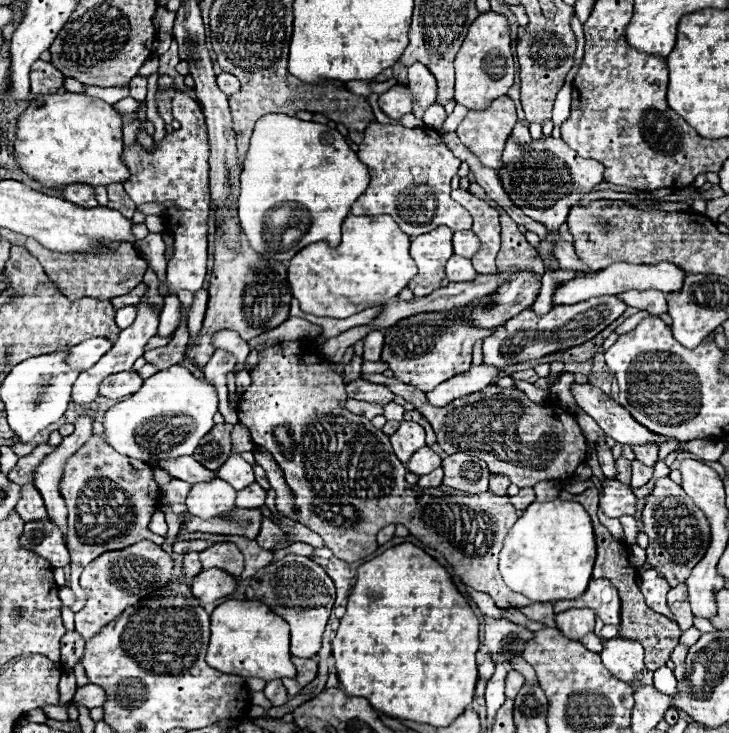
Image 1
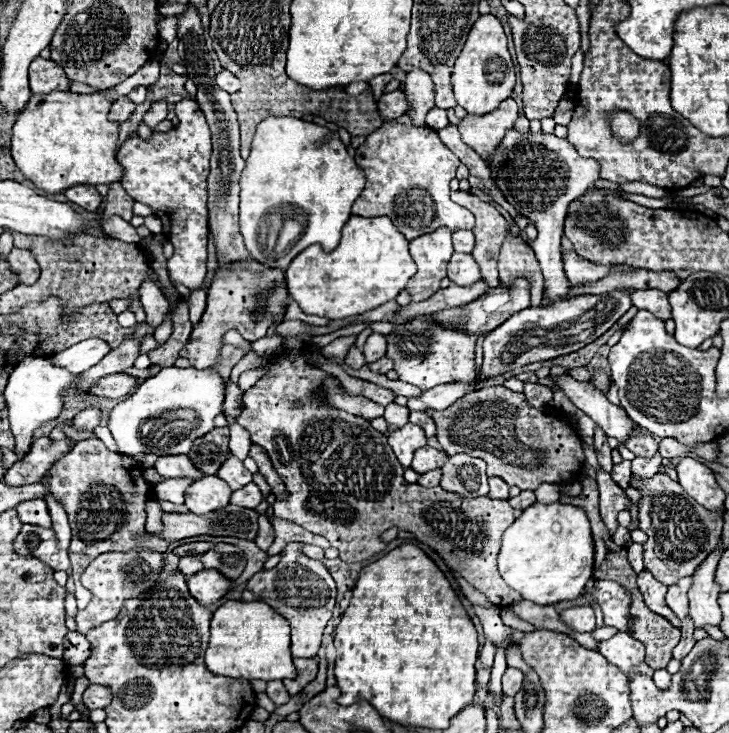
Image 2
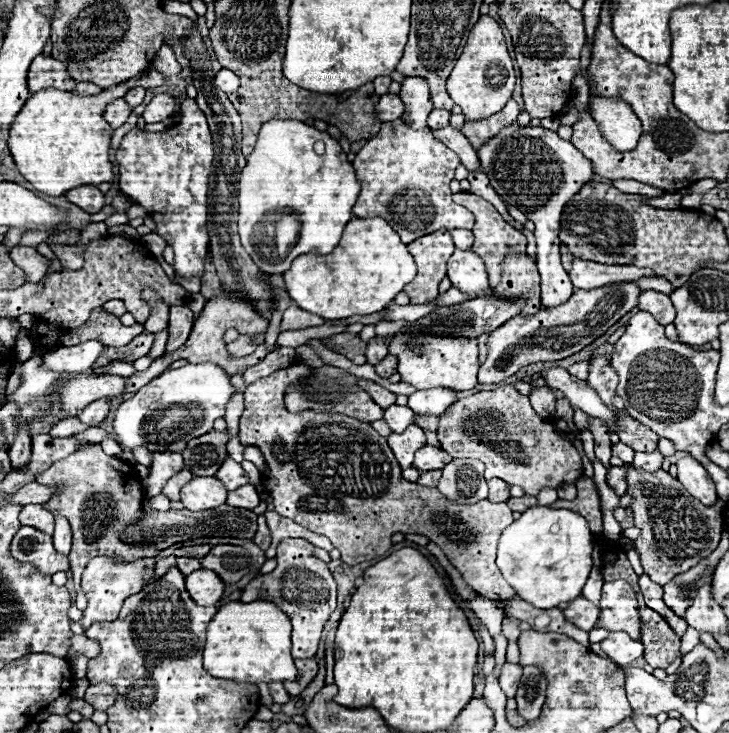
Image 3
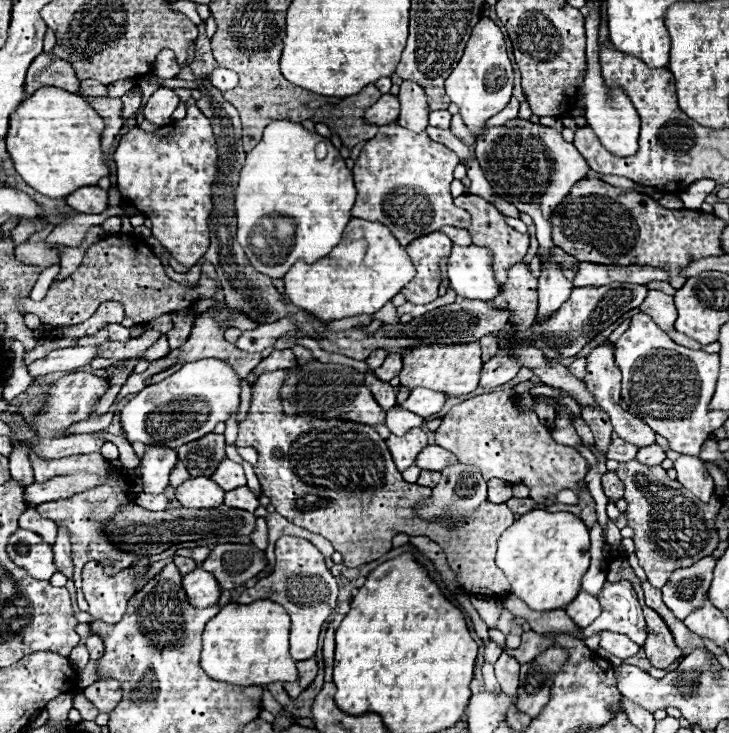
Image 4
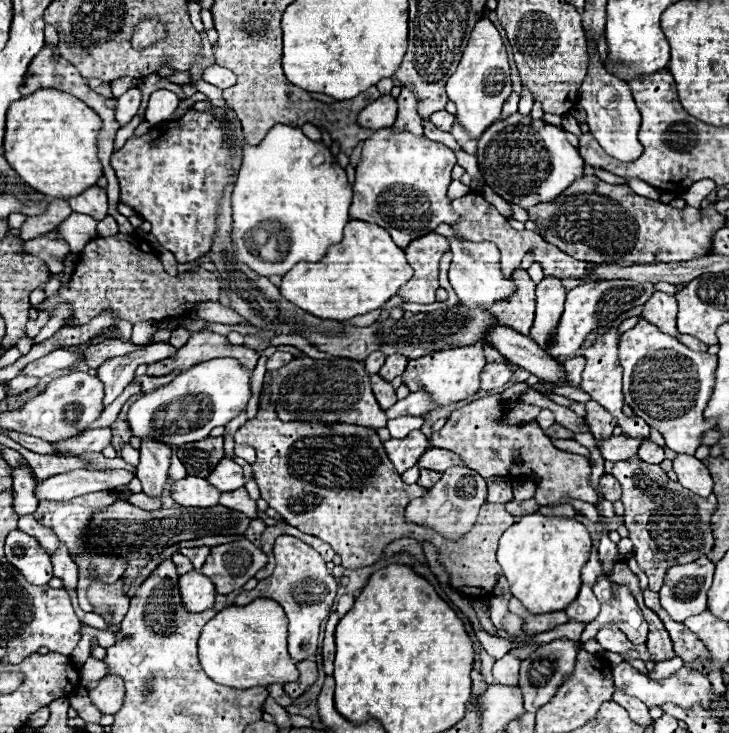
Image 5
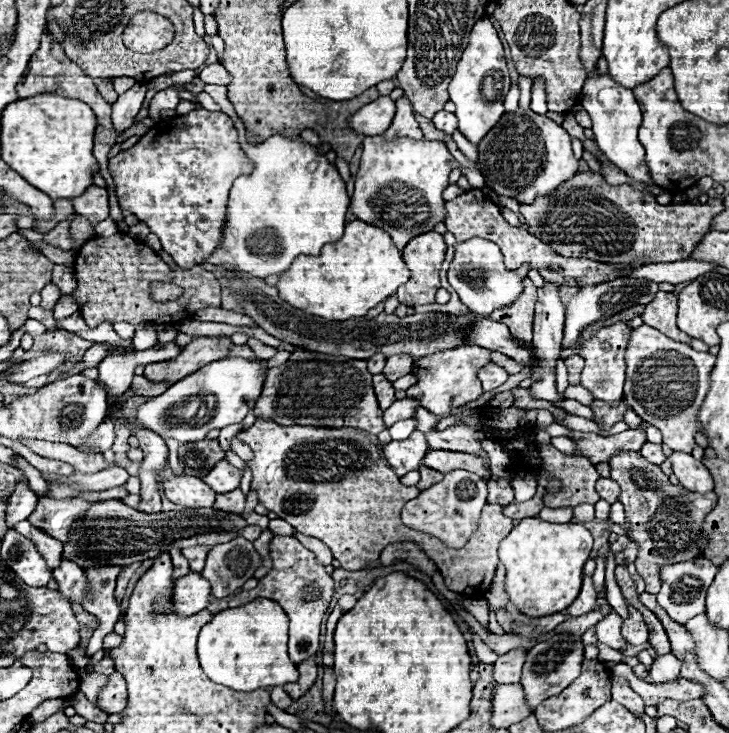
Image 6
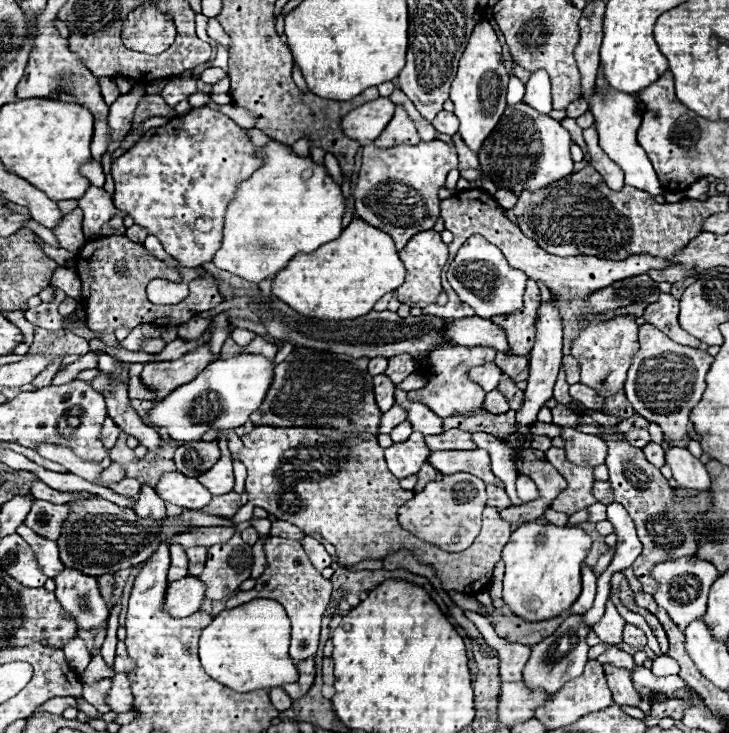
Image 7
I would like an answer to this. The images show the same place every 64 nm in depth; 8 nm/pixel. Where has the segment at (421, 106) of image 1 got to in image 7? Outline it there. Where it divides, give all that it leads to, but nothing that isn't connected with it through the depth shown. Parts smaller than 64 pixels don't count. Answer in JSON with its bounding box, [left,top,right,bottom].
[376,106,420,148]

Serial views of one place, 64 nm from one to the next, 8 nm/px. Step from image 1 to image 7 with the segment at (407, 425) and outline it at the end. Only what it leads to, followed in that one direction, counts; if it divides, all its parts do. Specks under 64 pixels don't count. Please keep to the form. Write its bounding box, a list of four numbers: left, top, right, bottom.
[386,432,430,478]

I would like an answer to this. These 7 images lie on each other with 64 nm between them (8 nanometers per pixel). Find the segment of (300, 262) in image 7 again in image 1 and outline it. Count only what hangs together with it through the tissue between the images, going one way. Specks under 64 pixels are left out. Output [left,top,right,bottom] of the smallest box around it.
[288,214,418,318]

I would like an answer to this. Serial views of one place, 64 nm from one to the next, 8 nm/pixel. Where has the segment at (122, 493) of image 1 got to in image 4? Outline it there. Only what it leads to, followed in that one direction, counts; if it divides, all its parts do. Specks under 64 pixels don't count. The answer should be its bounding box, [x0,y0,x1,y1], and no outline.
[30,452,142,610]

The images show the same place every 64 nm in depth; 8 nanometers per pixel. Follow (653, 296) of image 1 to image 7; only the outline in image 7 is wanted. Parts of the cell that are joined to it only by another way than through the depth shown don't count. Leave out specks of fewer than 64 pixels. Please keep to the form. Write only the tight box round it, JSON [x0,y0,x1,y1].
[644,294,698,348]

